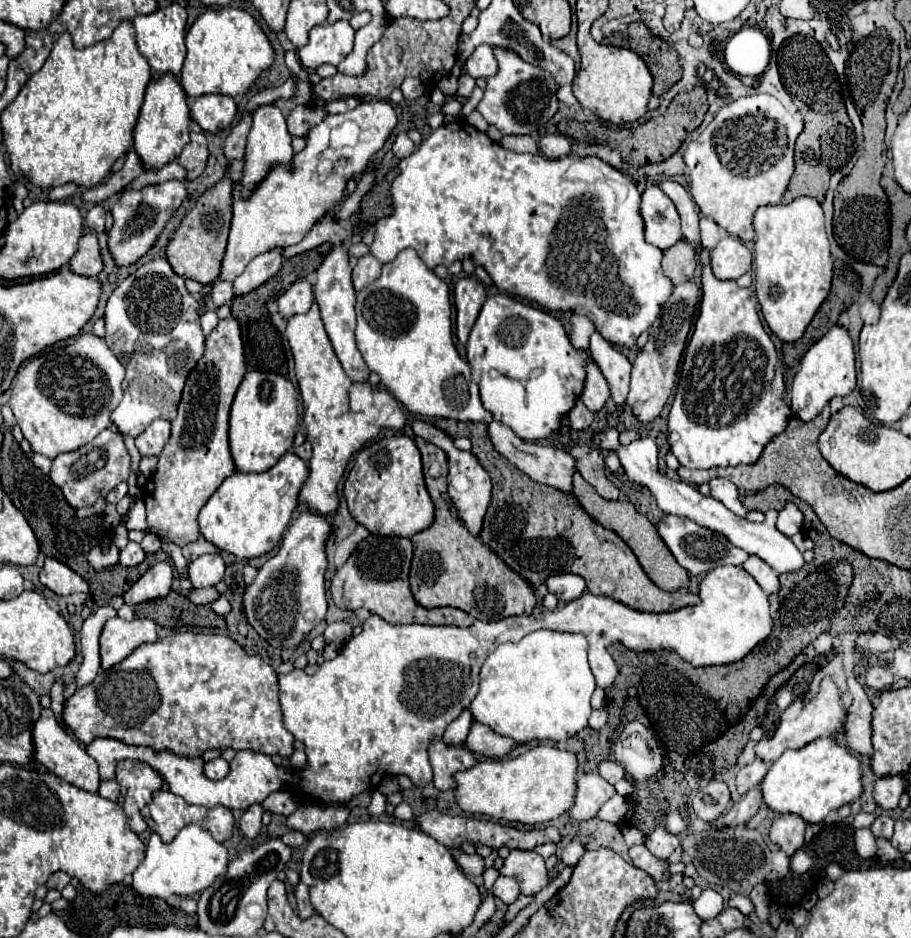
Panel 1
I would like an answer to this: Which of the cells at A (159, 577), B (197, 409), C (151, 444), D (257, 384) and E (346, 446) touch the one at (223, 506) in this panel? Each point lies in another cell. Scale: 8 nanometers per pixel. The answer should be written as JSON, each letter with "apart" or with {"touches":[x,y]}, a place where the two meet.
{"A":"apart","B":{"touches":[208,500]},"C":"apart","D":{"touches":[267,469]},"E":{"touches":[302,486]}}

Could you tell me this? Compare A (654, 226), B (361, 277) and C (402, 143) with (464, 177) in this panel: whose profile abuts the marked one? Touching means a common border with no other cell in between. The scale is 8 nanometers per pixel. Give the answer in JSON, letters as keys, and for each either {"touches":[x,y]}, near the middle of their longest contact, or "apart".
{"A":{"touches":[643,231]},"B":{"touches":[376,257]},"C":{"touches":[407,155]}}

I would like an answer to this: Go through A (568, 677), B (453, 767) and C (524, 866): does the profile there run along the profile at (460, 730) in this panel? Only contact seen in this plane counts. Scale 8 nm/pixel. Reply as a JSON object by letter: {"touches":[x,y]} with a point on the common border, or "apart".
{"A":{"touches":[471,714]},"B":{"touches":[451,744]},"C":"apart"}

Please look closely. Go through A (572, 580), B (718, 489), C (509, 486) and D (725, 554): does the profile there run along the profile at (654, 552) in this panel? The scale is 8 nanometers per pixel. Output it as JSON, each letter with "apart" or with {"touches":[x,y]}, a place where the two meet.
{"A":"apart","B":"apart","C":{"touches":[626,545]},"D":{"touches":[670,552]}}

